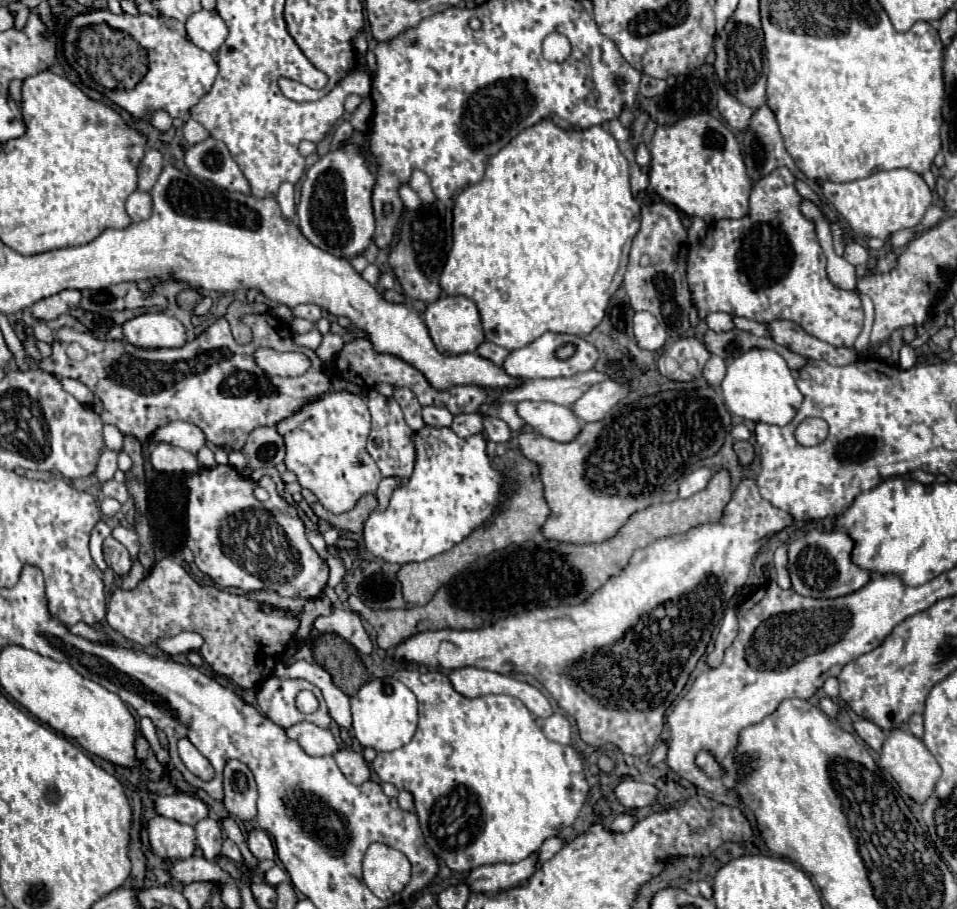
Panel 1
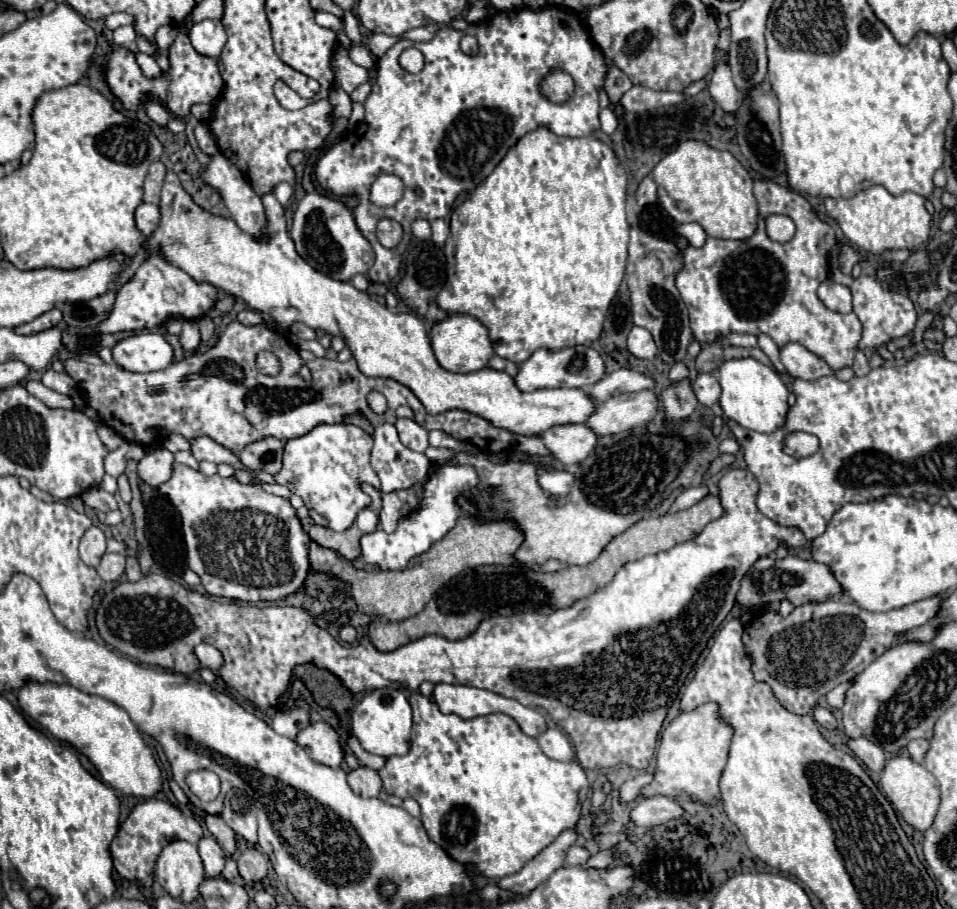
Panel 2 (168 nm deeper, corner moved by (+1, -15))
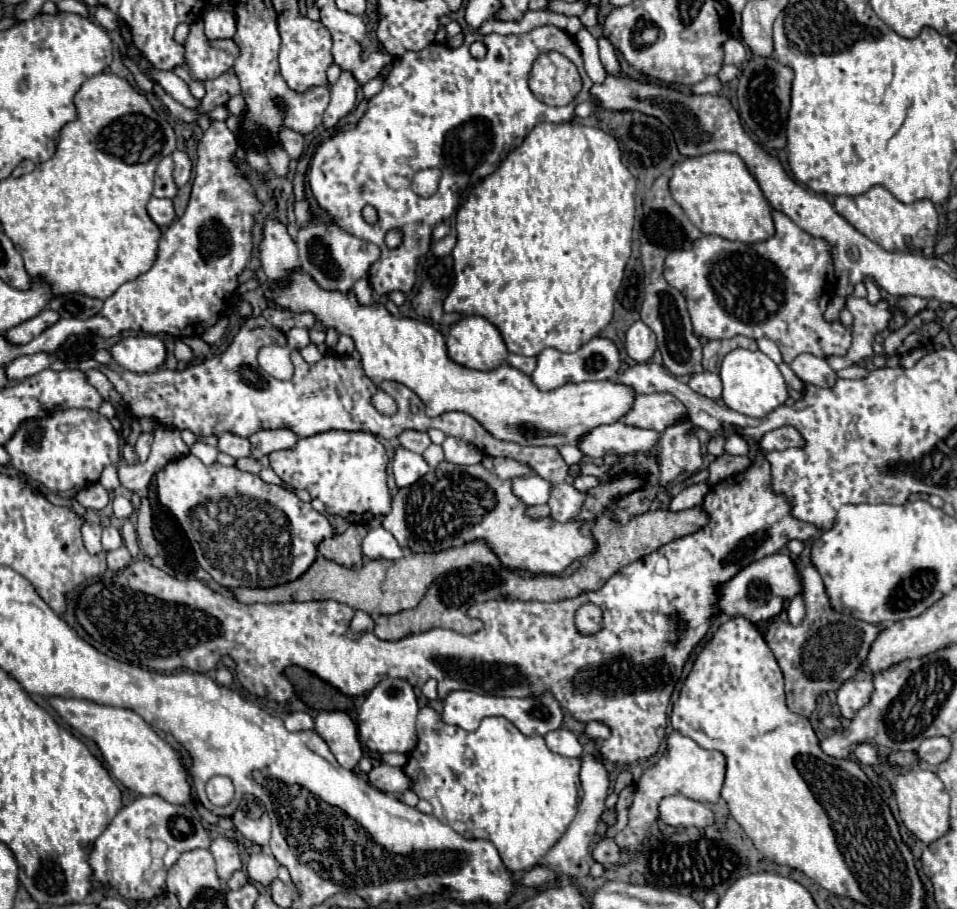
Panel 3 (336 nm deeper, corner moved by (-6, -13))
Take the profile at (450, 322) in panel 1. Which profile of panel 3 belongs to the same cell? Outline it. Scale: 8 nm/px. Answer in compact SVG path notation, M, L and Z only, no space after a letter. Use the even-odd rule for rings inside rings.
M465 316L447 334L447 354L453 362L473 370L493 370L507 360L499 330L483 316Z

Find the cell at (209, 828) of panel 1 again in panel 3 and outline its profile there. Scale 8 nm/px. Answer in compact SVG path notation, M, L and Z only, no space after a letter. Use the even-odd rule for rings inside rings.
M219 836L217 840L211 842L209 852L213 854L215 862L217 862L217 874L223 882L227 882L231 878L231 874L235 870L241 868L241 858L239 858L239 848L233 840Z

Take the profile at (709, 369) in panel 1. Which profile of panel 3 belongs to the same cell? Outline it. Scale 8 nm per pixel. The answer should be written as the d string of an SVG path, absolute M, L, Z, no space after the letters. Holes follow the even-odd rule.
M701 372L701 374L695 374L691 380L689 380L689 386L691 390L711 398L711 400L717 400L721 398L721 390L723 390L723 382L719 378L717 372Z

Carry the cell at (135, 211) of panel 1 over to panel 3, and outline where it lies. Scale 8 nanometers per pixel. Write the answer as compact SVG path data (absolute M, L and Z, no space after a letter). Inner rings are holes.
M151 198L147 204L147 212L151 216L151 220L159 226L165 228L175 220L175 212L173 212L173 204L167 198Z

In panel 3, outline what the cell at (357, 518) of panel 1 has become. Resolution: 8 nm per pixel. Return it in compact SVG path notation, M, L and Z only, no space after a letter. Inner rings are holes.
M351 524L343 534L335 534L331 538L325 538L319 544L319 552L347 568L359 568L361 566L361 542L369 528L365 524Z

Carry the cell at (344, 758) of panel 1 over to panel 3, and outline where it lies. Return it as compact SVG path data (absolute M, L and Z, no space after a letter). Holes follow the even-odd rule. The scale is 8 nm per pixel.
M387 764L373 766L373 770L367 774L371 786L375 786L381 792L391 792L391 794L403 794L409 790L407 776L403 774L401 768L393 768Z

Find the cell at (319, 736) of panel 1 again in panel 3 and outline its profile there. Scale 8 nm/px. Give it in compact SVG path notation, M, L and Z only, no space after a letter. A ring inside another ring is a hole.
M321 712L315 718L315 732L327 742L329 750L343 768L353 770L357 766L363 752L357 728L345 712Z

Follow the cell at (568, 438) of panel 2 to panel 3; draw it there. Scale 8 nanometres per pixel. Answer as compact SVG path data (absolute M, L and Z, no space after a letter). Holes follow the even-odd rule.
M613 422L607 426L597 426L583 434L577 440L577 448L585 458L601 458L605 454L631 454L631 452L649 452L659 440L655 430L639 430L623 422Z

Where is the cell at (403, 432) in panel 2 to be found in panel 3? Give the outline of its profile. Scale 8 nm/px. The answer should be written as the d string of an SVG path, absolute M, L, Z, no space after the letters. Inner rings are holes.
M405 430L397 440L403 442L403 446L407 446L409 450L415 450L417 454L423 454L431 444L427 432L419 432L419 430Z

